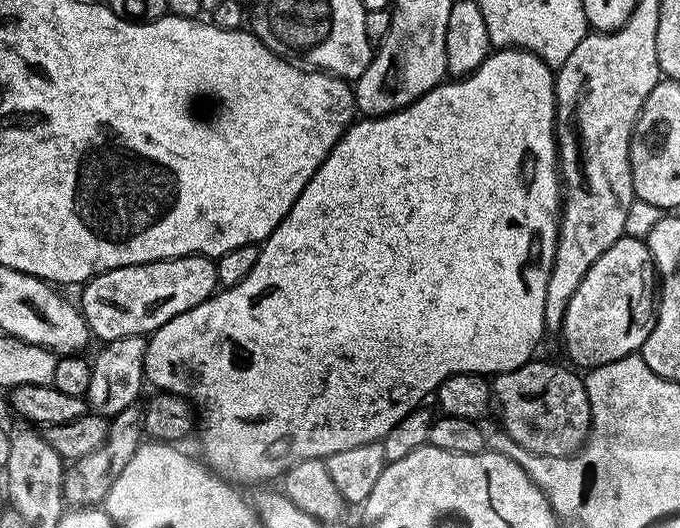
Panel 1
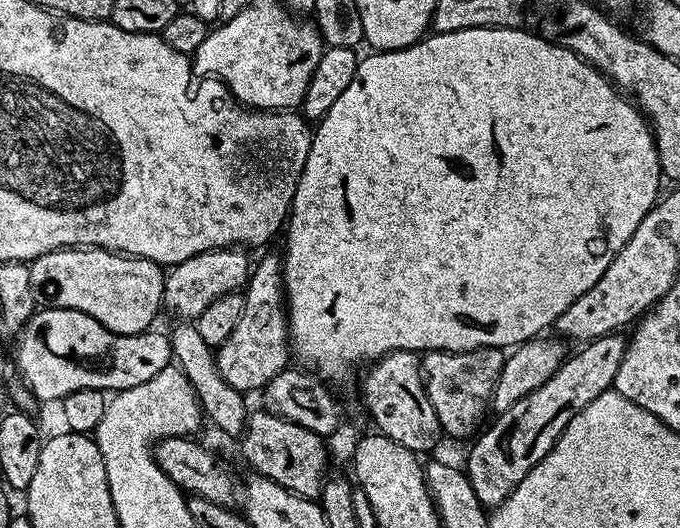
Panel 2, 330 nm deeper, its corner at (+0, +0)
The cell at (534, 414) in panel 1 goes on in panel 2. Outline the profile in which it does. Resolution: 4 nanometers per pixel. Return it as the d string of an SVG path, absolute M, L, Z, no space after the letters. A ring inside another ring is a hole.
M475 348L469 352L426 352L420 362L426 394L438 414L445 436L472 438L481 427L480 419L490 408L492 391L504 365L505 353L499 348Z

